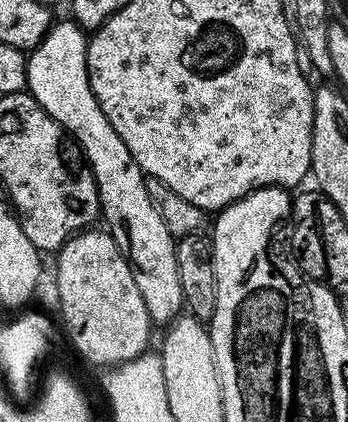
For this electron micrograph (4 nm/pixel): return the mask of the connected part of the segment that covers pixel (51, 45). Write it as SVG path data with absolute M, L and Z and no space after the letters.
M71 19L53 23L44 40L37 48L31 49L28 56L28 86L27 91L53 116L61 129L69 137L72 136L84 147L87 167L92 170L100 195L100 210L103 219L108 219L107 227L113 236L122 238L126 245L128 263L132 265L134 282L138 282L138 291L142 294L142 302L146 302L146 310L150 314L153 325L164 326L181 315L184 308L182 282L178 282L178 258L176 257L176 240L166 230L166 222L162 222L162 214L154 206L150 194L146 190L146 177L143 170L134 162L130 150L126 150L126 142L118 138L114 126L106 122L106 114L102 114L102 106L94 98L94 90L90 90L88 77L88 42L89 37L83 28L77 26Z

